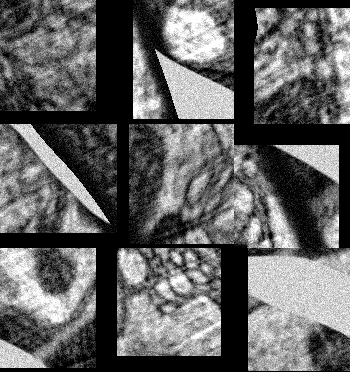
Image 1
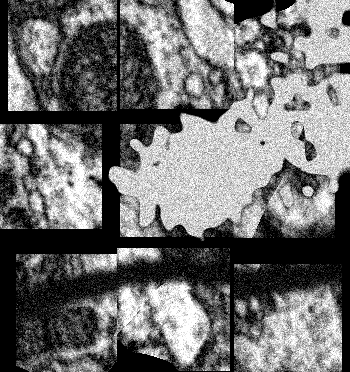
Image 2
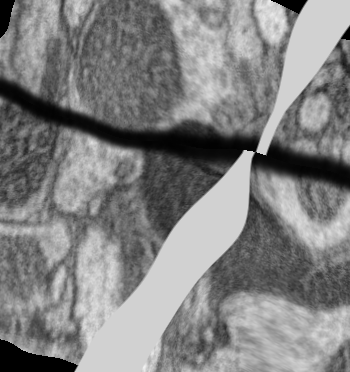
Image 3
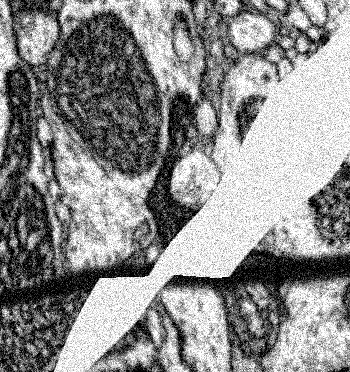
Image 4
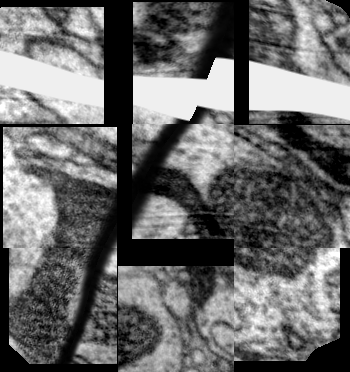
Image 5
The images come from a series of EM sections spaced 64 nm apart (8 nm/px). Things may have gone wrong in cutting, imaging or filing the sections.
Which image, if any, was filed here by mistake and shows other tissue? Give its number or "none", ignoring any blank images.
none

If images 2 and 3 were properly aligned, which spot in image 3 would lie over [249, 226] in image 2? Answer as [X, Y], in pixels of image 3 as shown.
[283, 204]

